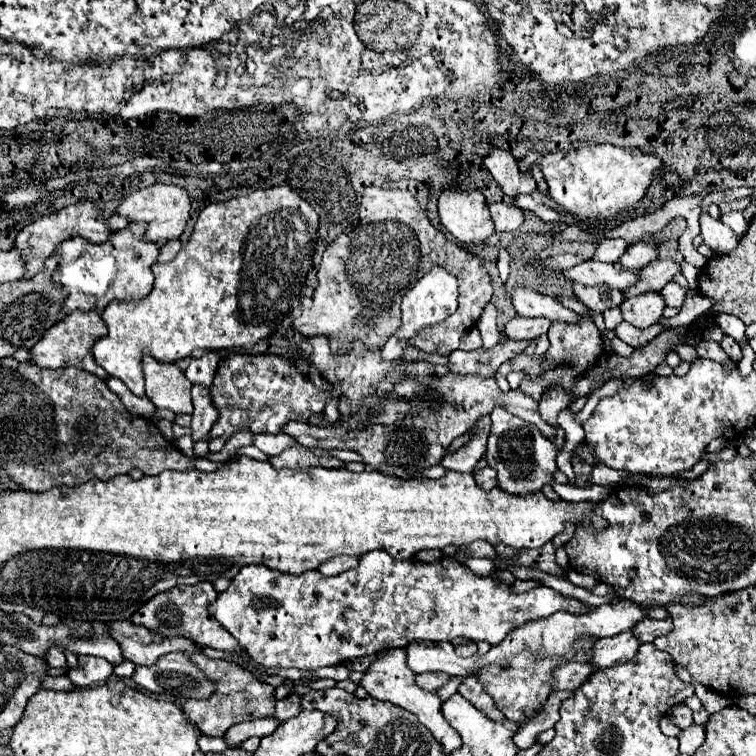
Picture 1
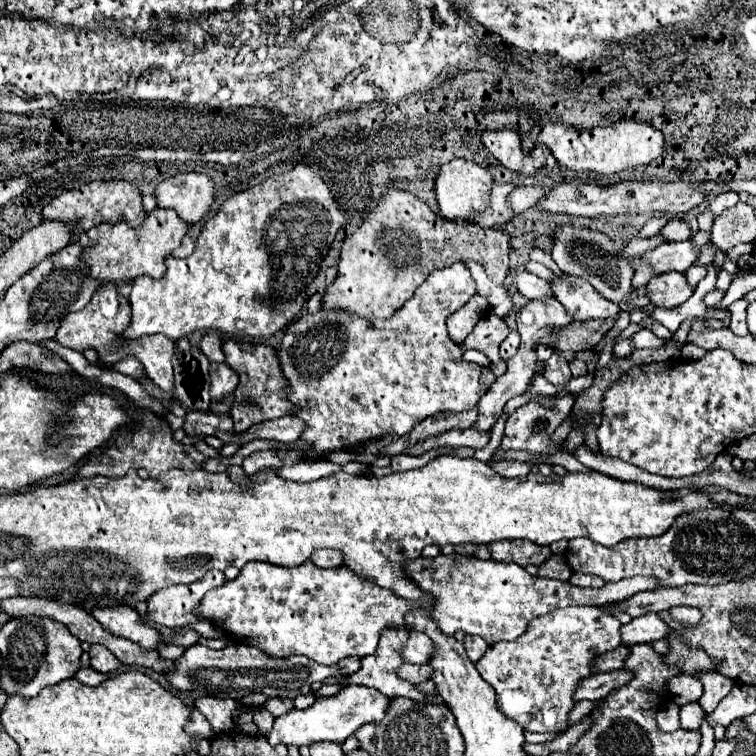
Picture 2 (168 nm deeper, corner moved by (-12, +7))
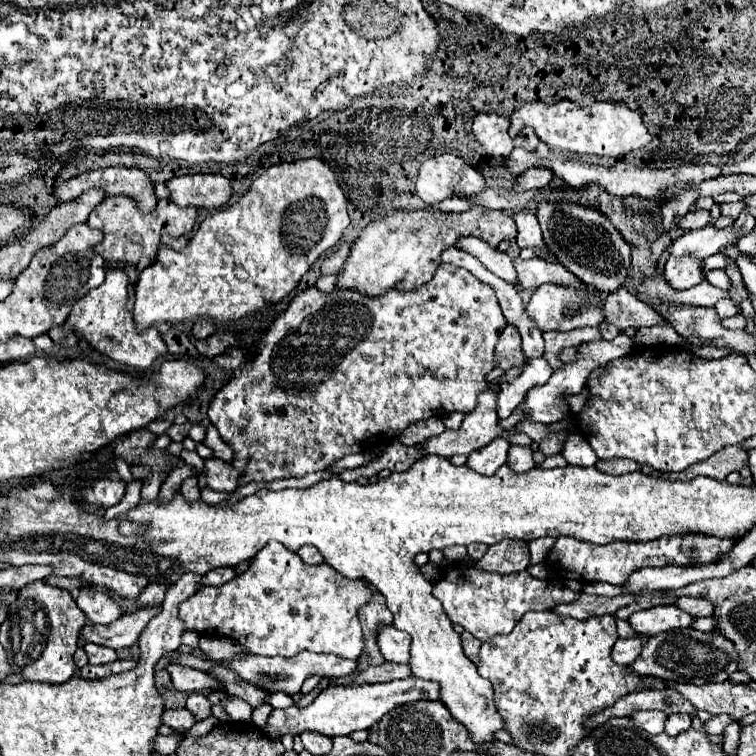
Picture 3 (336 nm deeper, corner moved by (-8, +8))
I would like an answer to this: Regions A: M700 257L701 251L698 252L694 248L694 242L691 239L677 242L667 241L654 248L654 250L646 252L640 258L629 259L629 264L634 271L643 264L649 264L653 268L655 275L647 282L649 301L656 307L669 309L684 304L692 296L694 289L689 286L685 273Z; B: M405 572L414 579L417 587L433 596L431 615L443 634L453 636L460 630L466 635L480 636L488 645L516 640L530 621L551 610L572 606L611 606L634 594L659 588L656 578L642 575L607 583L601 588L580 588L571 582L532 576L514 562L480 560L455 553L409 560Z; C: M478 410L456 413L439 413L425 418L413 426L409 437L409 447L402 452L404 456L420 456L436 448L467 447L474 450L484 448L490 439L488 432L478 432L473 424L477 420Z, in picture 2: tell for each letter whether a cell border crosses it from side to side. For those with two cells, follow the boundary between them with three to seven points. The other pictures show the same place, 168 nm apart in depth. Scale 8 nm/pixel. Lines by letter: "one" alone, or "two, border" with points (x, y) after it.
A: two, border (684, 273), (672, 270), (655, 275)
B: one
C: two, border (472, 426), (464, 428), (455, 427), (432, 436), (429, 435), (409, 447)

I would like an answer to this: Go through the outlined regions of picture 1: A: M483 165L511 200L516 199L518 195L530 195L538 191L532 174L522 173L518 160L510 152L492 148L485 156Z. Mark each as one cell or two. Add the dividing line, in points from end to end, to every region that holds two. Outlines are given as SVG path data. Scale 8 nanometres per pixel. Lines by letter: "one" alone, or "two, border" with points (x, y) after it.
A: one

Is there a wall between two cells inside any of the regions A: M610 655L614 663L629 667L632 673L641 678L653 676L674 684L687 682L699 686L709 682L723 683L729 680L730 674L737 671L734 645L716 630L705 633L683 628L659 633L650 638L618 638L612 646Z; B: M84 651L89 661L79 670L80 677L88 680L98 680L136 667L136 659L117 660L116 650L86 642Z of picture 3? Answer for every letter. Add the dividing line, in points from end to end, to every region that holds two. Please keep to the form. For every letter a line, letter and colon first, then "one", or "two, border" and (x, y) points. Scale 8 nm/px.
A: two, border (647, 638), (639, 655), (627, 666)
B: two, border (117, 660), (103, 664), (89, 664)

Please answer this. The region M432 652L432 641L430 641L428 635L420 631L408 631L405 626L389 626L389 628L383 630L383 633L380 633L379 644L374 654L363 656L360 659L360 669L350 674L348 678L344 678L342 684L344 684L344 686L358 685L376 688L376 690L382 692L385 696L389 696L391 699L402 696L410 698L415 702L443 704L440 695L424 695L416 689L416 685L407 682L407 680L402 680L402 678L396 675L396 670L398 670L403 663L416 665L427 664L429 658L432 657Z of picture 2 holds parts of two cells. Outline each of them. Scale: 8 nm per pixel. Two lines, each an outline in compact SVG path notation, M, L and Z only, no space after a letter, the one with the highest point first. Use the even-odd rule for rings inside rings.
M389 626L389 628L384 629L383 633L380 633L379 644L376 647L374 654L369 656L363 656L360 659L360 669L350 674L348 678L342 680L344 686L349 685L358 685L358 686L367 686L370 688L376 688L385 696L389 696L391 699L394 699L398 696L405 698L410 698L415 702L430 702L430 703L439 703L443 704L443 700L440 695L436 696L427 696L422 694L416 685L407 682L407 680L402 680L396 675L396 670L400 668L403 664L402 658L400 657L400 648L405 644L405 641L408 641L409 631L405 626Z
M409 631L408 641L405 641L399 651L403 663L427 664L432 657L432 641L423 632Z

